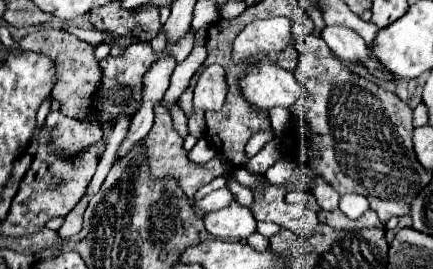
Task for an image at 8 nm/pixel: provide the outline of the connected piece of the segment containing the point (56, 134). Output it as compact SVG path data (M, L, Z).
M51 111L47 115L47 129L51 129L51 149L61 155L80 154L101 140L101 129L88 122L71 119L61 115L59 111Z

